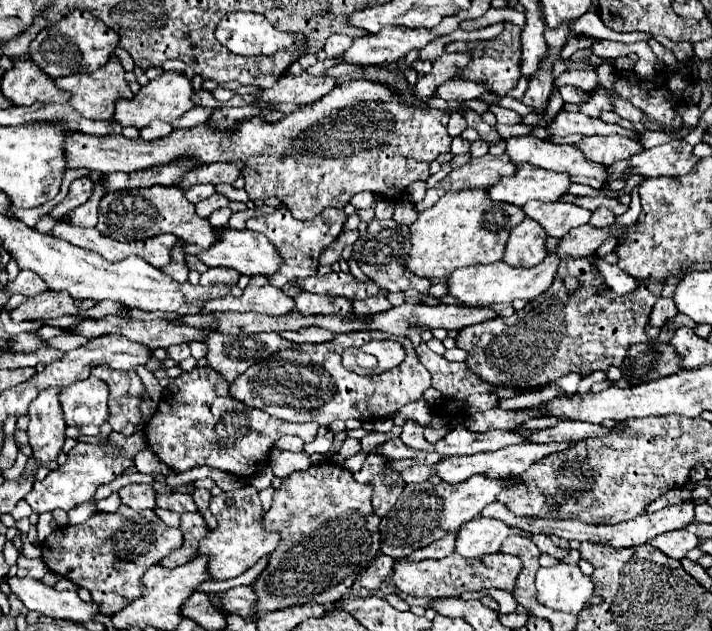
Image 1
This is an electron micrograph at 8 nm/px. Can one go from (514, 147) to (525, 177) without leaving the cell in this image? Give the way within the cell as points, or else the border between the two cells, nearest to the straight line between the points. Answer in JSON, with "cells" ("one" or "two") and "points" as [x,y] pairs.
{"cells":"two","points":[[518,164],[530,164],[534,165],[535,168],[549,169],[551,172],[556,173],[569,173],[571,176]]}

